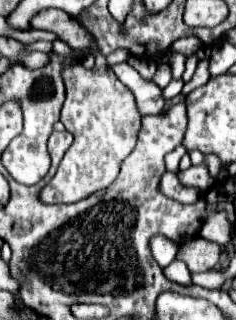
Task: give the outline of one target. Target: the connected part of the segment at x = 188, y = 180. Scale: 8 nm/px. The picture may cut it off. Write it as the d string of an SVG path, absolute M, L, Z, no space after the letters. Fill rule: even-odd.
M206 162L198 164L198 166L190 166L186 172L180 172L180 182L184 186L194 186L202 192L210 190L214 186L214 178L208 174L208 166Z

